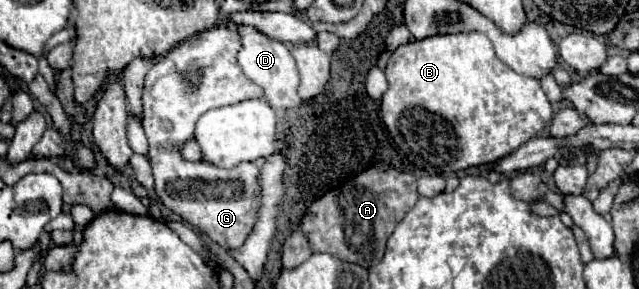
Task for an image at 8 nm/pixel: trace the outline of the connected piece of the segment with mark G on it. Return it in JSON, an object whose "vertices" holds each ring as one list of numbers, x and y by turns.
{"vertices":[[232,23,182,41,152,65,142,95,142,127,150,143,146,157,154,171,156,195,168,209,178,213,192,227,208,233,210,239,226,249,238,249,254,225,254,213,258,213,262,195,258,185,260,169,254,163,240,163,226,173,222,167,210,163,184,161,180,157,180,147,192,137,194,125,202,113,262,97,262,89,238,69,238,45,238,31]]}

